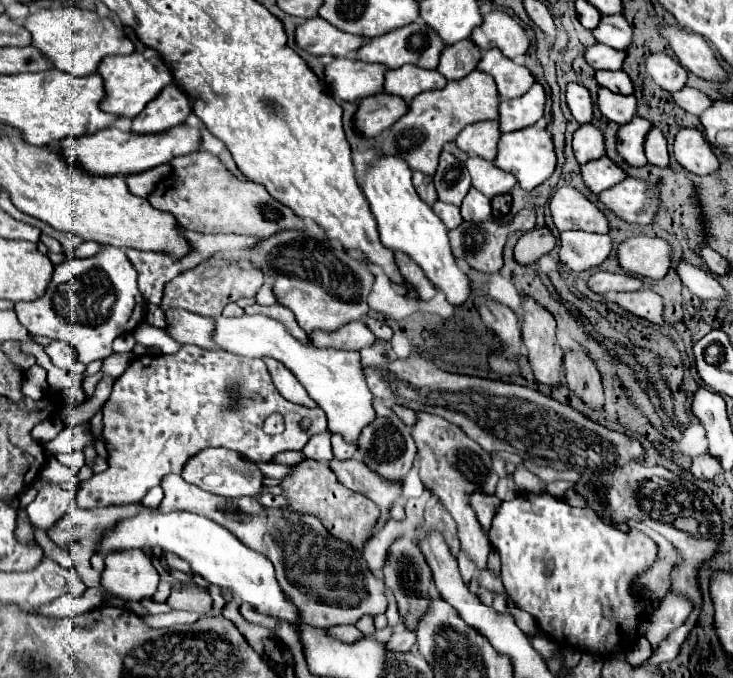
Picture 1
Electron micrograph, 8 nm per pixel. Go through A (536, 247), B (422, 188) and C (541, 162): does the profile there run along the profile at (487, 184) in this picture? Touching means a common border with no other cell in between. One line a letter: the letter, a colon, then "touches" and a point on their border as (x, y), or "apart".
A: apart
B: apart
C: touches (506, 171)

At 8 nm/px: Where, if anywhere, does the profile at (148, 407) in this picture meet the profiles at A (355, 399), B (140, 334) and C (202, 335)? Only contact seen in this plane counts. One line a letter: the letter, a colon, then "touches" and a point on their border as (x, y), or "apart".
A: touches (325, 417)
B: touches (165, 353)
C: touches (200, 346)

